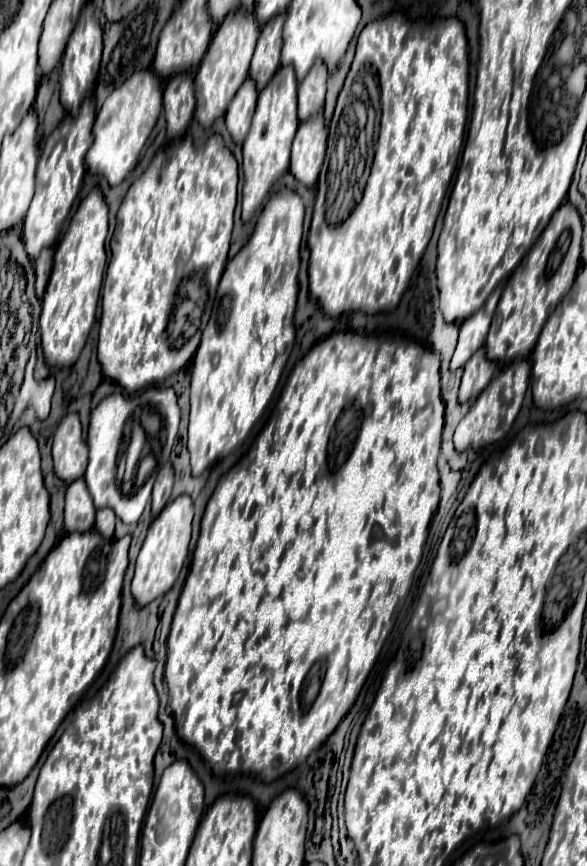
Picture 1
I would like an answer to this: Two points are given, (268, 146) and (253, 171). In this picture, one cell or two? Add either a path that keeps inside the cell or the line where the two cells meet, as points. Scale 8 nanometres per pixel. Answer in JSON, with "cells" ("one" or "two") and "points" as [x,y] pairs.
{"cells":"one","points":[[256,169]]}

